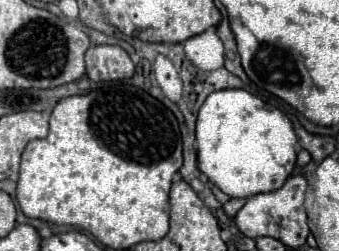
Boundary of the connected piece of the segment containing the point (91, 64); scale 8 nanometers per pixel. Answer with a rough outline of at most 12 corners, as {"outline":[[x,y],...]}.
{"outline":[[90,46],[90,80],[124,80],[134,64],[120,46]]}

